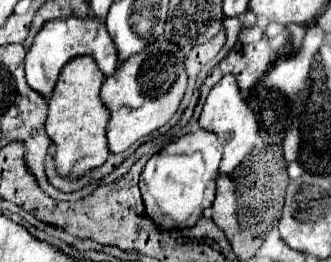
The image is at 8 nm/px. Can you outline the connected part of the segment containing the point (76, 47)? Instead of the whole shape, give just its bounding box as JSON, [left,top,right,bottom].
[25,18,117,98]

